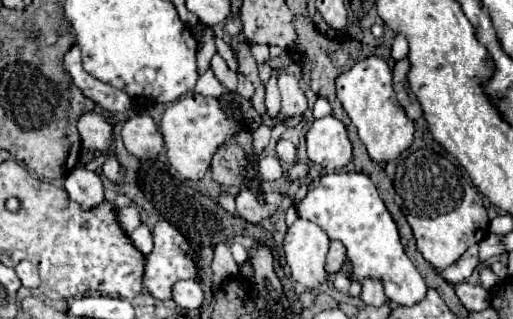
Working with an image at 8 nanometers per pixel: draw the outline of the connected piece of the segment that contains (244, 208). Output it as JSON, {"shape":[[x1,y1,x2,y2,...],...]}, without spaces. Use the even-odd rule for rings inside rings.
{"shape":[[240,189,236,195,236,211,248,223,262,223,266,217,272,217,280,207,284,195,280,193,266,193,266,203,260,205,258,197,250,189]]}

